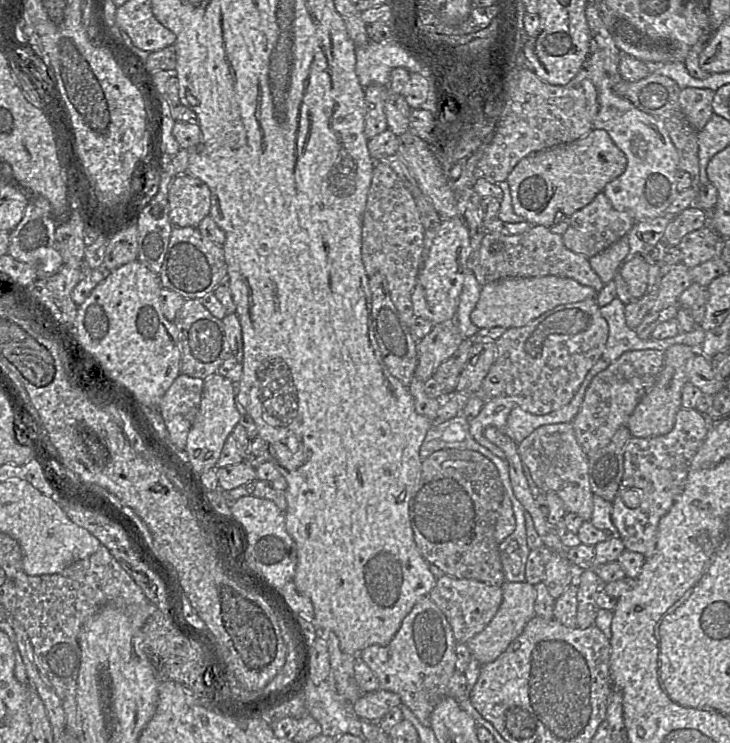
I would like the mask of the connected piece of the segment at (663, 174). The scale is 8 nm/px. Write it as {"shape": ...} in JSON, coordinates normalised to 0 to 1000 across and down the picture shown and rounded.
{"shape":[[[810,52],[810,70],[799,93],[805,98],[819,127],[821,151],[812,171],[829,175],[859,213],[855,233],[834,245],[826,260],[844,283],[859,285],[870,297],[910,291],[930,261],[925,240],[930,227],[930,207],[910,166],[875,148],[841,122],[838,106],[829,96],[826,71],[814,52]]]}

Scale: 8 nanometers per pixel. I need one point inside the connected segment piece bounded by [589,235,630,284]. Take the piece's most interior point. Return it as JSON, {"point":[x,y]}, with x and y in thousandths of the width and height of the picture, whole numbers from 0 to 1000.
{"point":[830,354]}

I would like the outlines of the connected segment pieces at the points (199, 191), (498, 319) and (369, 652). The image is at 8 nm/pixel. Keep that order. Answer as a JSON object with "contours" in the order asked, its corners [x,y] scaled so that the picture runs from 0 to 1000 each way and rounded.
{"contours":[[[[260,233],[241,236],[232,250],[230,275],[237,304],[270,306],[288,285],[288,253]]],[[[759,370],[688,376],[660,385],[644,429],[656,443],[716,440],[763,412],[814,401],[818,394],[814,388],[784,374]]],[[[586,802],[578,803],[552,833],[530,868],[508,868],[490,883],[514,906],[521,927],[545,934],[551,946],[589,978],[596,950],[611,938],[611,926],[625,902],[625,880],[618,843],[608,825]]]]}

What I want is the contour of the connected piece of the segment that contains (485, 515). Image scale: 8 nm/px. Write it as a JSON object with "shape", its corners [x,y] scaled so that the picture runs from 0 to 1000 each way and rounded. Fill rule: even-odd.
{"shape":[[[605,604],[581,616],[575,642],[560,677],[567,728],[579,751],[618,777],[651,779],[686,790],[692,783],[692,774],[685,754],[685,729],[678,725],[677,715],[692,666],[681,629],[656,608]]]}

